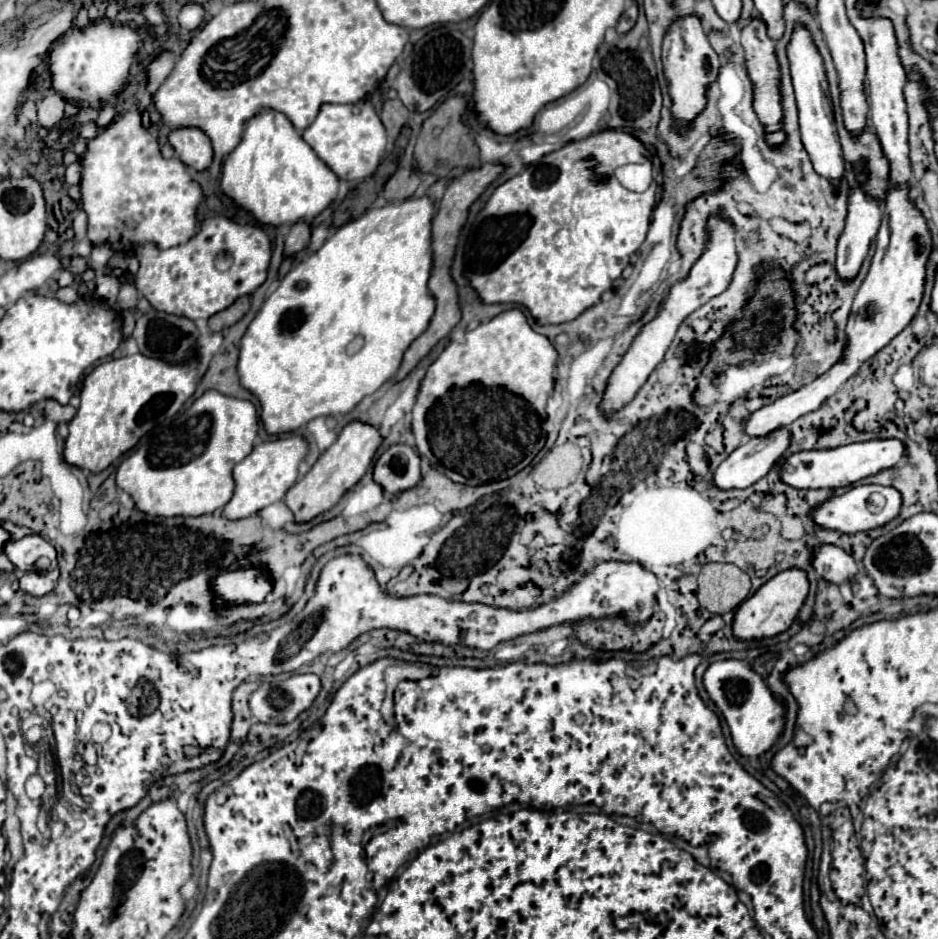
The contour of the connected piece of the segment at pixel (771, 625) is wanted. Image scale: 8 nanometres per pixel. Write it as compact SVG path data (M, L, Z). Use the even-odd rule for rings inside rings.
M789 569L779 575L775 575L771 581L767 581L753 597L743 601L735 613L733 621L733 633L737 639L761 639L761 637L773 637L789 629L793 619L797 617L805 597L809 591L809 581L803 571Z

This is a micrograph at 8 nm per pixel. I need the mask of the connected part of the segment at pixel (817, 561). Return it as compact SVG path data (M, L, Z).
M827 543L811 551L811 565L821 579L837 583L837 585L845 585L853 581L857 573L857 565L853 557L847 555L841 547L827 545Z

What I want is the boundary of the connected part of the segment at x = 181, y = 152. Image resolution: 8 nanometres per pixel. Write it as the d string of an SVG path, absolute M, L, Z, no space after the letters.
M199 127L171 129L167 141L173 145L179 159L197 171L205 171L213 161L211 139Z

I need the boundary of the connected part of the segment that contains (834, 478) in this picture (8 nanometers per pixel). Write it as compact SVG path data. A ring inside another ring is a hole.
M873 439L863 443L851 443L837 449L823 449L823 451L799 451L785 459L781 465L779 477L783 483L795 489L823 489L823 487L849 487L855 481L875 475L883 469L889 469L901 461L905 455L905 447L897 439Z

